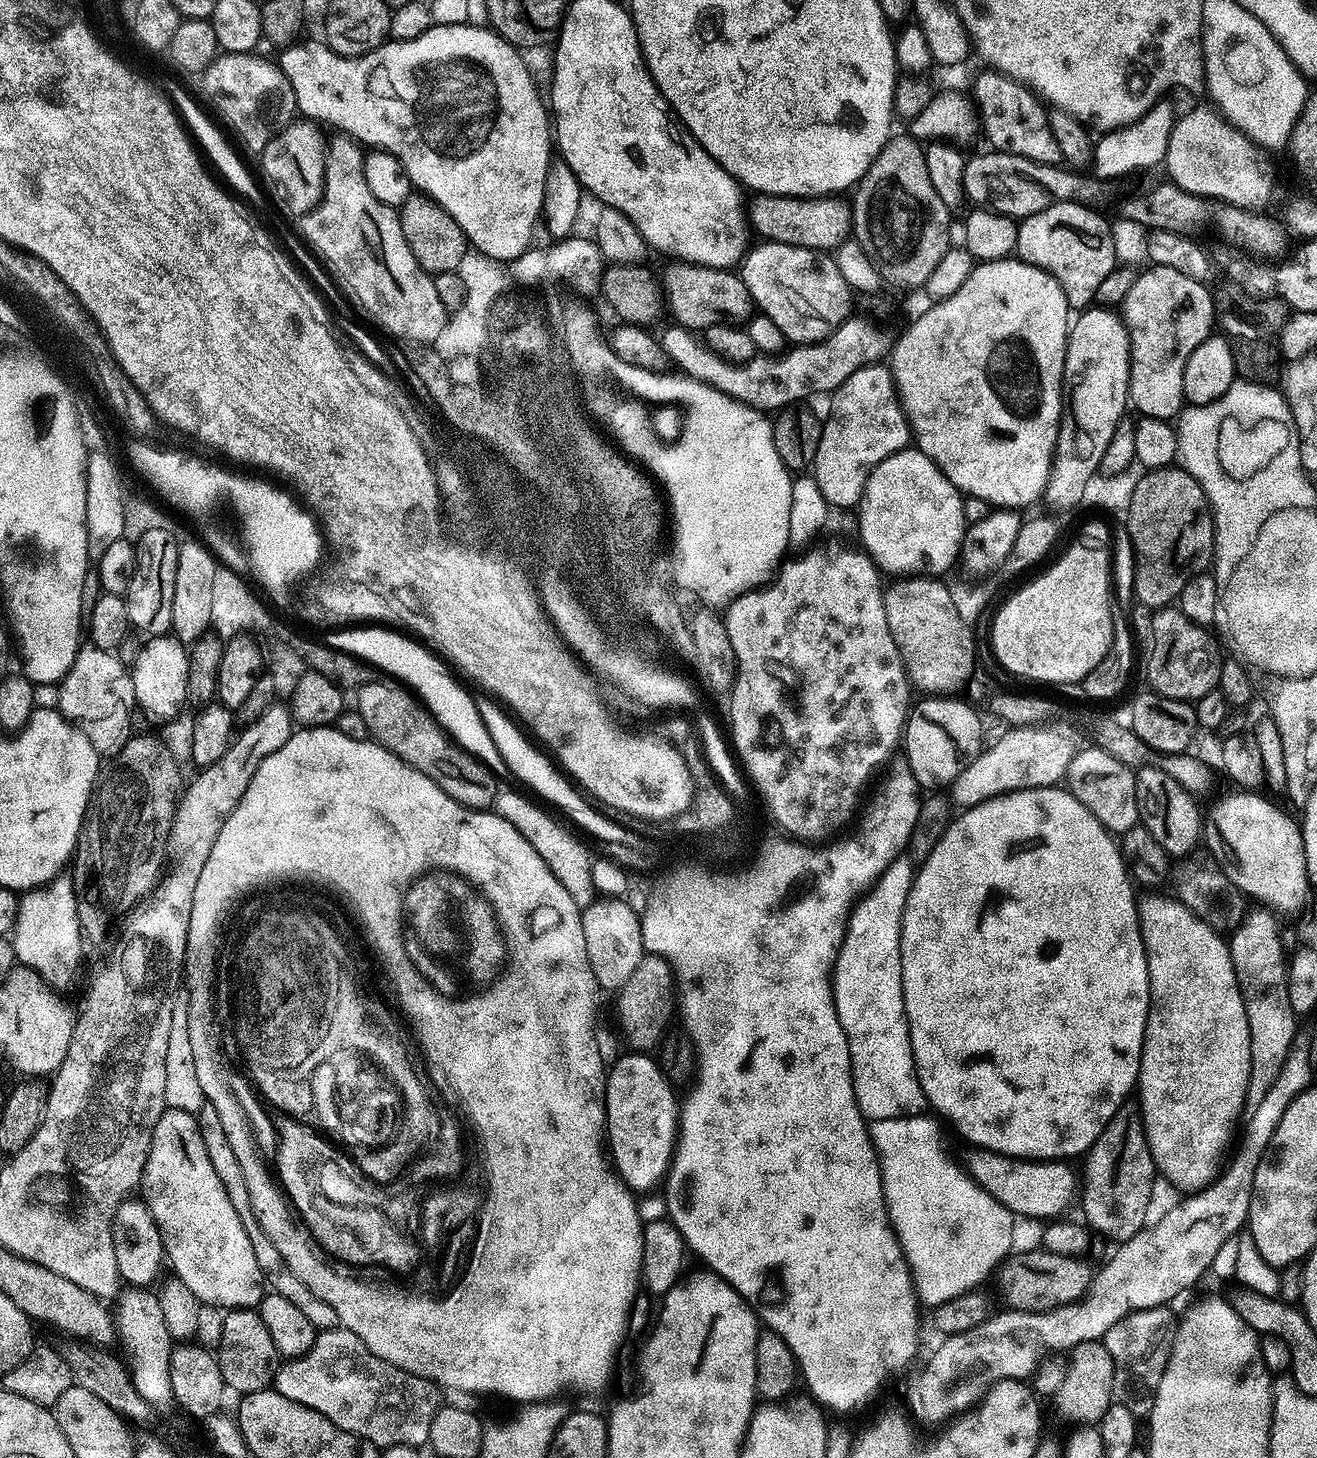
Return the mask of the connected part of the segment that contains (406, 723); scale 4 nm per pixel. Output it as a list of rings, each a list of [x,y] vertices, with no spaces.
[[[378,678],[355,689],[354,696],[355,711],[362,714],[368,727],[368,735],[375,743],[402,758],[402,762],[414,766],[414,770],[426,774],[430,782],[437,784],[459,804],[484,810],[495,801],[498,781],[491,770],[460,747],[403,683]]]

